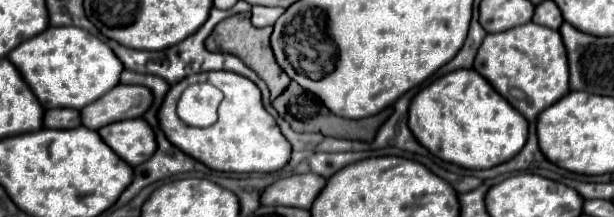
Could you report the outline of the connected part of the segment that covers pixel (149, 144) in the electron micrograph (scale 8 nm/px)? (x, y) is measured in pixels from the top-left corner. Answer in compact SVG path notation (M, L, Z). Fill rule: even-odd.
M144 118L114 122L98 130L102 140L130 166L146 162L156 152L156 136Z

